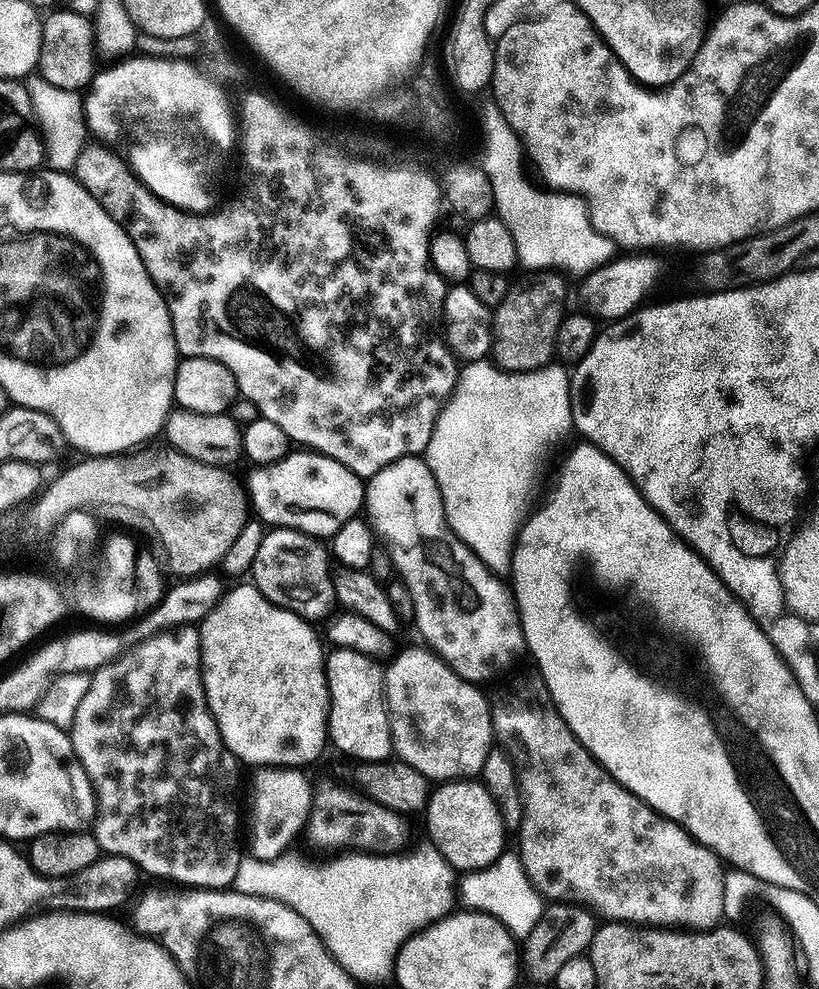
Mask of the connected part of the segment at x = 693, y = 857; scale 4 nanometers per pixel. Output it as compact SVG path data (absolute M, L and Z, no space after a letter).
M536 682L531 688L528 684L520 684L509 692L501 694L497 700L491 701L492 730L499 747L503 748L516 764L520 777L520 793L524 798L524 817L518 829L520 848L518 855L532 885L539 890L541 896L552 902L577 902L594 909L608 922L623 922L637 926L679 926L684 930L699 930L712 928L725 919L724 915L724 873L725 865L716 853L702 846L687 830L673 820L658 815L646 802L642 802L630 790L626 790L600 765L593 756L585 750L578 738L566 726L556 705L552 703L548 689L543 683Z

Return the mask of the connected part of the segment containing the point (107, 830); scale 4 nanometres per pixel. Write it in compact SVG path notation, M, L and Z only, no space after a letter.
M181 626L167 632L159 632L151 639L141 641L131 650L125 651L111 664L96 669L91 673L91 677L86 695L74 714L70 735L74 754L78 762L82 762L92 783L92 789L96 791L94 835L101 853L130 858L130 862L134 862L141 873L149 872L150 875L161 876L164 880L177 880L180 883L177 885L180 886L201 890L227 889L234 882L234 874L238 874L238 866L242 859L242 840L236 837L240 832L240 820L242 824L242 812L236 809L236 783L240 780L240 772L236 769L236 755L226 746L204 693L204 674L200 671L199 627Z

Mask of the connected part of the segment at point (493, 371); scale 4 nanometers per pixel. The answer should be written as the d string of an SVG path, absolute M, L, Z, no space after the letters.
M483 359L465 363L459 369L456 390L437 420L426 461L440 487L444 514L453 534L489 571L497 574L509 571L514 535L522 520L520 511L528 496L528 463L536 448L558 439L571 428L572 381L563 363L553 362L529 372L506 372Z

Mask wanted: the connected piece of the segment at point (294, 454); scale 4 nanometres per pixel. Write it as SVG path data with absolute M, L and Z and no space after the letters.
M292 450L278 462L249 469L246 495L251 511L265 525L296 528L308 536L330 538L343 524L357 519L364 508L365 481L342 462L321 452Z

